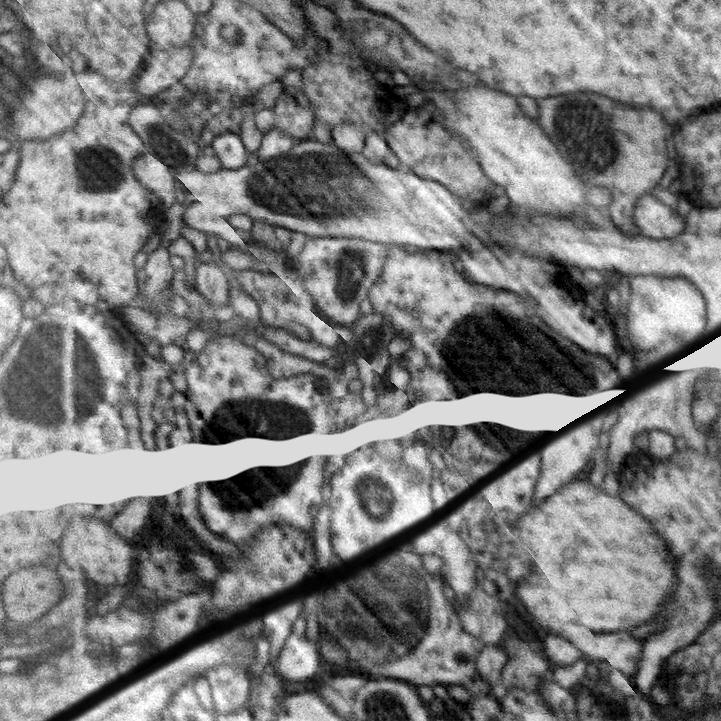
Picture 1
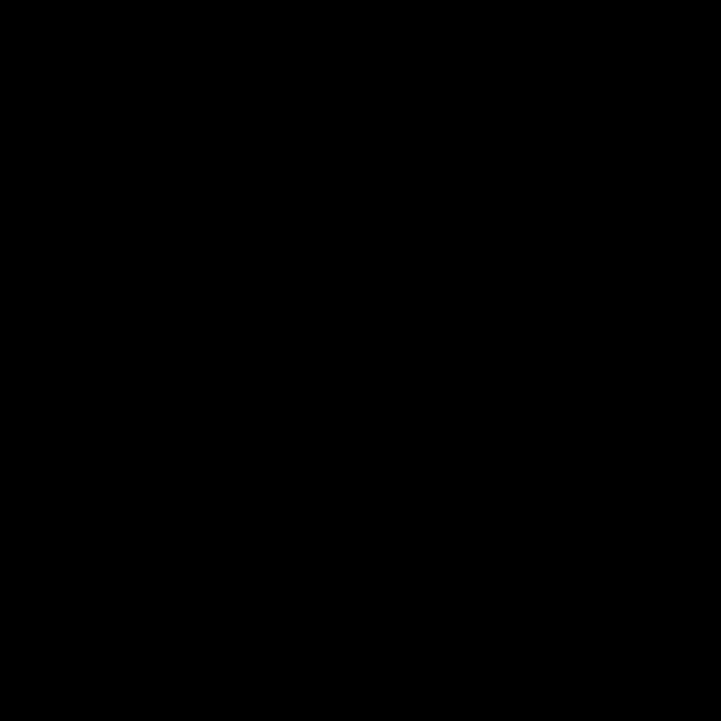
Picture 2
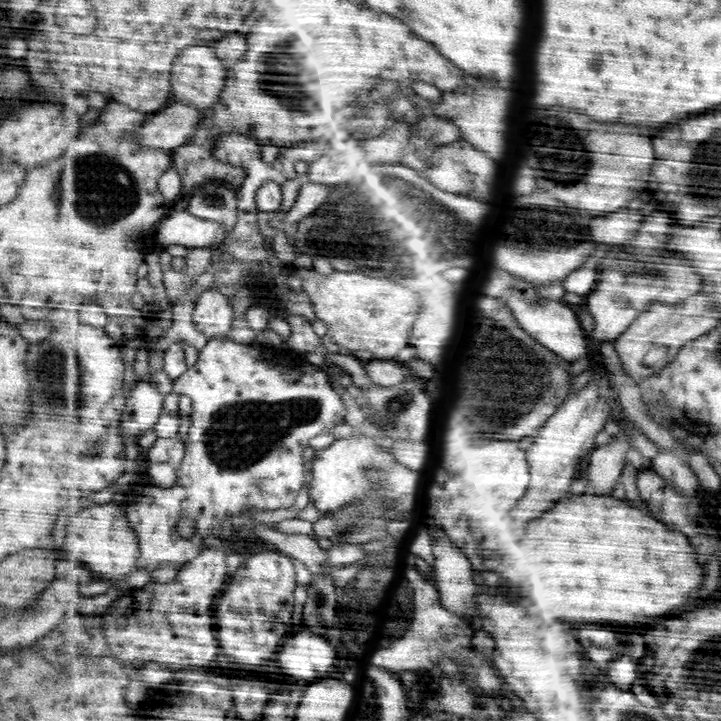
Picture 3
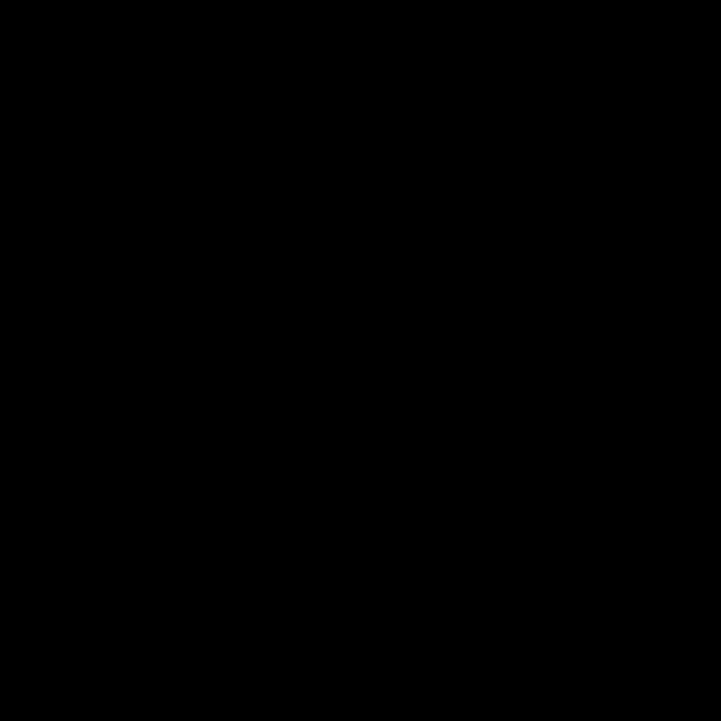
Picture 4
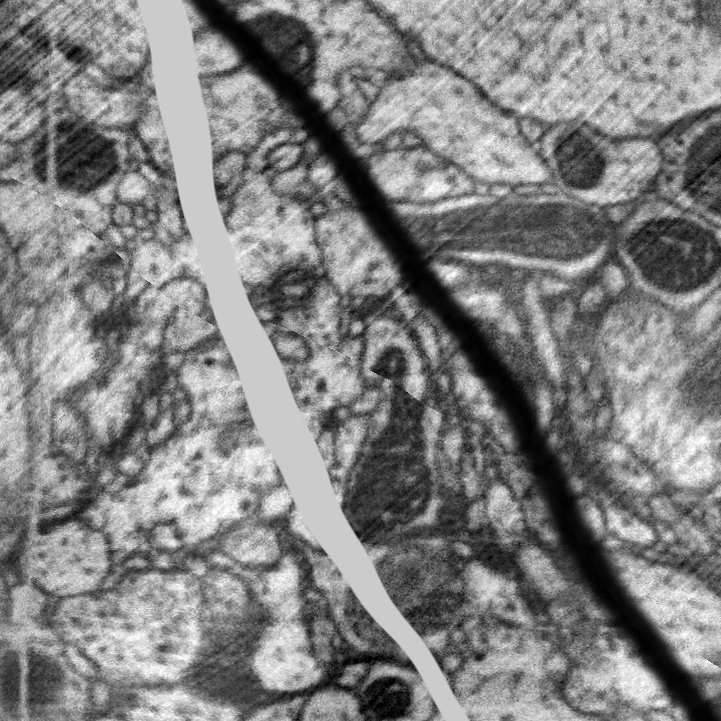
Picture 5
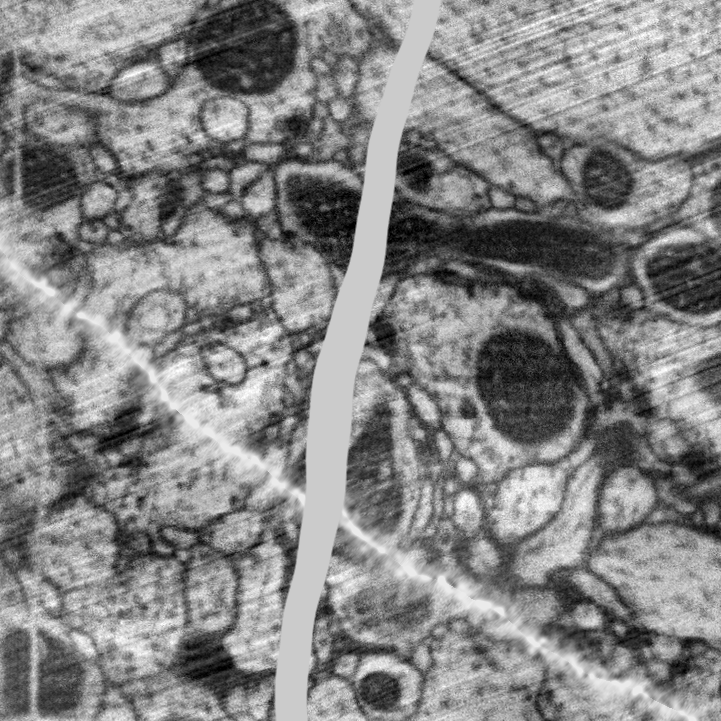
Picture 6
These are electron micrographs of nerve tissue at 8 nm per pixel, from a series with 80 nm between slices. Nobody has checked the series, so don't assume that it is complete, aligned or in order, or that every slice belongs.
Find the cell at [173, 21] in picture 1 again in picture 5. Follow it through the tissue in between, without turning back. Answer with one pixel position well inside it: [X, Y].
[220, 50]

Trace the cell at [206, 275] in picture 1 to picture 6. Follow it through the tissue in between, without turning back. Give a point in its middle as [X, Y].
[162, 313]

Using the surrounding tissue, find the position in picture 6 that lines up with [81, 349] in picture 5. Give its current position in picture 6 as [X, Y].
[61, 343]

